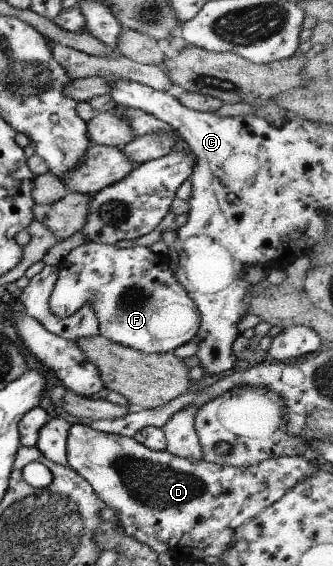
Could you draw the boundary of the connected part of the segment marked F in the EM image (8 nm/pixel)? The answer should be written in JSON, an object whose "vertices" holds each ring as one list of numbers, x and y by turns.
{"vertices":[[86,240,59,262,58,275,48,298,49,310,55,318,62,319,73,314,82,304,89,303,98,322,98,334,107,340,145,354,172,351,195,339,200,320,195,303,177,282,167,263,166,256,157,255,147,247,118,248]]}

